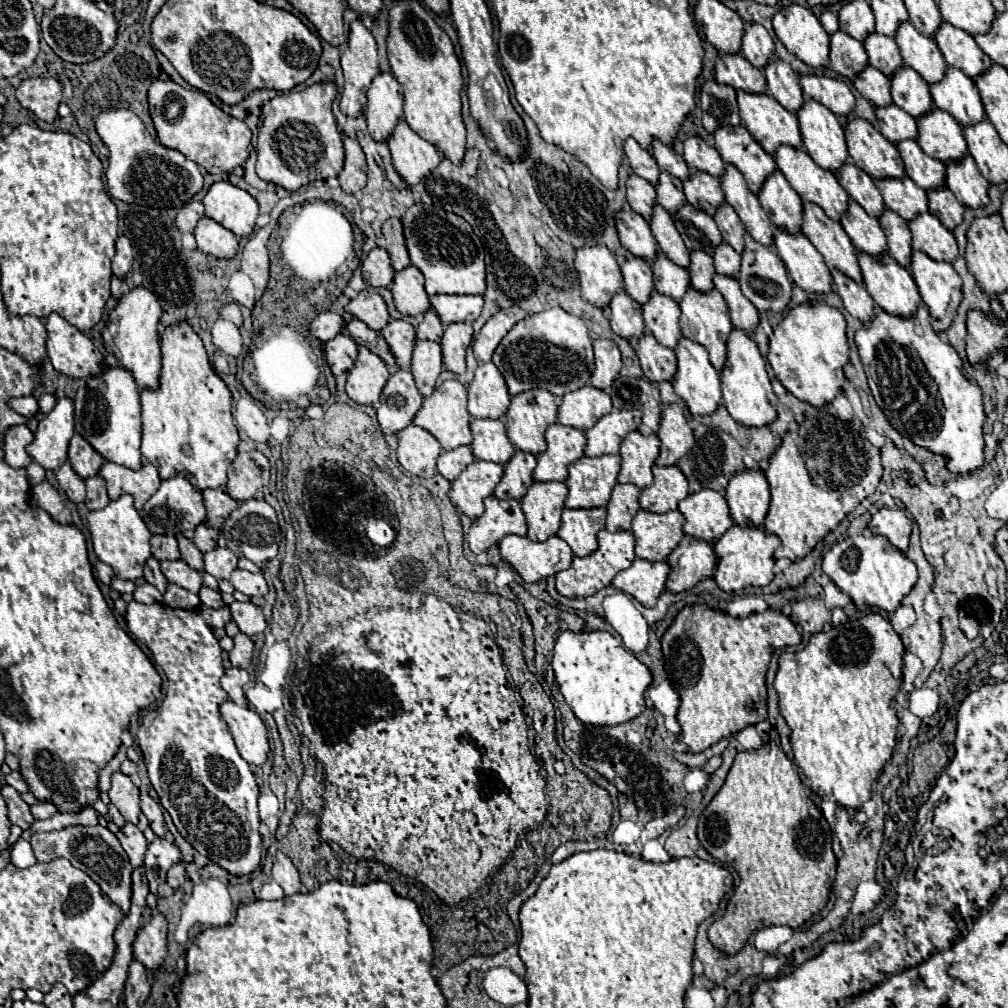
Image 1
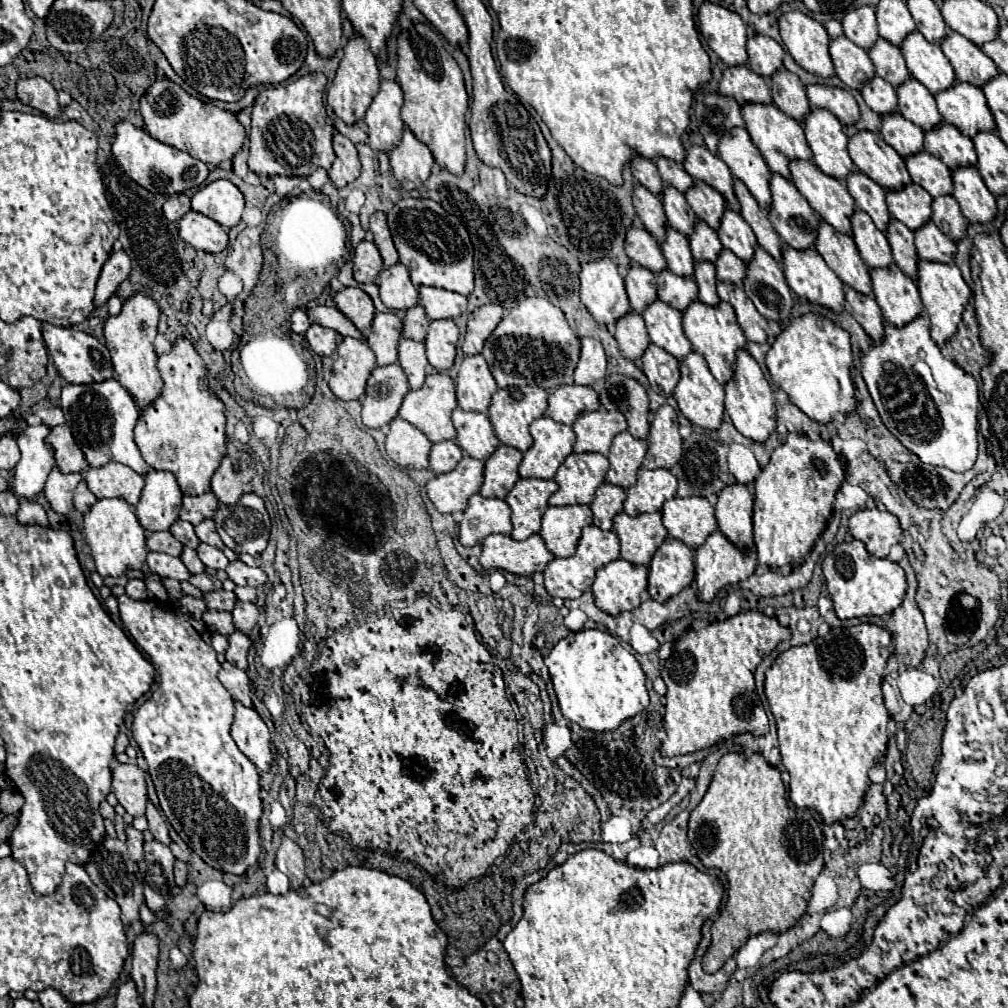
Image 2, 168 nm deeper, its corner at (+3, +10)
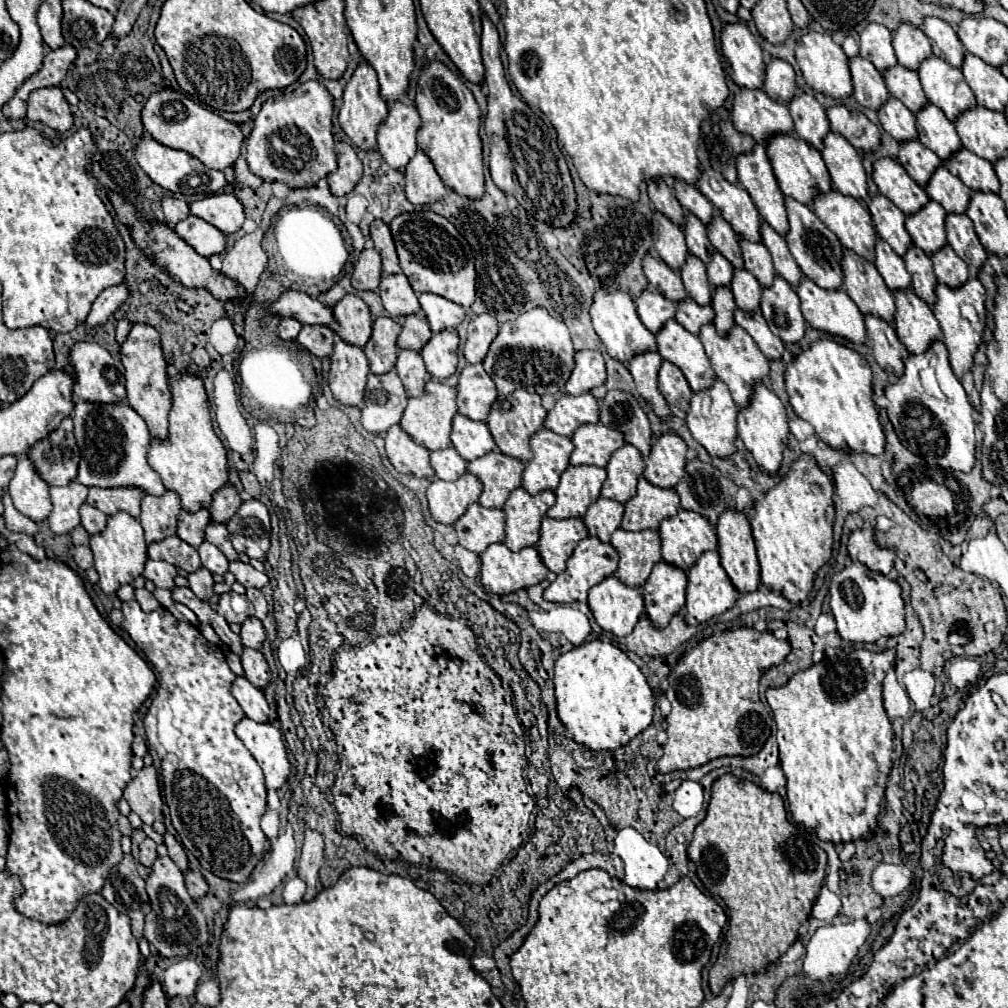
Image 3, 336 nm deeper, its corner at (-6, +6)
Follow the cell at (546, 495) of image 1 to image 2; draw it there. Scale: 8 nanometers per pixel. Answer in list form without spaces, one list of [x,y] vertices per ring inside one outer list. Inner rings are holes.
[[[518,480],[506,496],[506,504],[512,510],[512,534],[514,540],[526,540],[540,532],[540,518],[548,508],[548,498],[558,490],[554,480]]]

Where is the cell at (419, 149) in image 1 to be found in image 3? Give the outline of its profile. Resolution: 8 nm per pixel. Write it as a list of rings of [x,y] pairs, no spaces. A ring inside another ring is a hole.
[[[417,150],[405,168],[405,194],[415,206],[431,204],[447,194],[447,186],[423,150]]]

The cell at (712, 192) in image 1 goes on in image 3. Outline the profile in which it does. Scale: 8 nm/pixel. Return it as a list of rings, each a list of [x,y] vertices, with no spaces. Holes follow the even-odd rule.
[[[713,214],[713,222],[709,222],[707,226],[707,234],[711,244],[735,266],[741,268],[743,266],[743,258],[741,258],[741,250],[739,250],[739,238],[735,234],[735,230],[729,226],[729,222],[725,222],[725,218],[721,218],[721,214]]]

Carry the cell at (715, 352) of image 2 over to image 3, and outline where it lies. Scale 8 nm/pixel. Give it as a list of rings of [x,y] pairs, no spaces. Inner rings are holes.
[[[705,324],[705,326],[701,326],[699,338],[701,338],[703,346],[705,346],[707,358],[709,358],[711,366],[713,366],[717,378],[721,378],[729,386],[735,404],[745,406],[749,402],[749,398],[751,398],[753,384],[757,380],[767,378],[769,360],[761,354],[761,350],[757,350],[757,344],[753,342],[753,338],[749,338],[749,334],[745,334],[745,330],[741,330],[741,326],[737,326],[737,324],[727,332],[727,336],[719,336],[713,324]]]

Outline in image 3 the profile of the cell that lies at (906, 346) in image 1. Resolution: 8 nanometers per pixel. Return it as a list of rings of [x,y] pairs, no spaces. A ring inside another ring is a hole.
[[[935,340],[931,342],[929,350],[923,354],[907,354],[903,362],[905,372],[883,388],[883,394],[889,400],[887,416],[901,444],[931,466],[941,466],[955,472],[971,472],[977,462],[977,422],[973,418],[975,408],[949,366],[945,344]]]

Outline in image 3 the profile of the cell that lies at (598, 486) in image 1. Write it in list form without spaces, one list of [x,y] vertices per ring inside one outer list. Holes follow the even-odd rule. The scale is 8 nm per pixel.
[[[569,466],[563,474],[561,474],[561,482],[555,488],[555,496],[557,502],[547,510],[549,518],[583,518],[589,504],[593,504],[599,496],[601,496],[601,486],[605,482],[605,468],[599,466]]]

